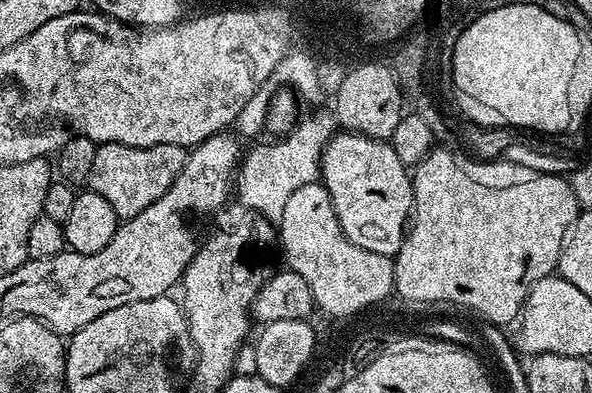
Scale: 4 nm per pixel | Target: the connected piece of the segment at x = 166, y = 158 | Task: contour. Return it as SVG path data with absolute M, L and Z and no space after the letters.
M102 143L91 164L88 190L99 193L115 209L118 220L124 221L143 213L147 205L159 201L175 181L185 164L186 148L179 145L128 147L118 143Z

